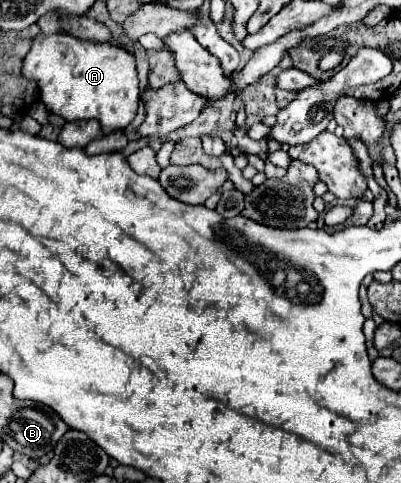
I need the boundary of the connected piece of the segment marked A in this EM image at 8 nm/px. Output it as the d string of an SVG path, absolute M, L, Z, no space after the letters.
M37 34L23 62L23 74L35 80L47 110L65 120L97 120L103 134L125 130L139 108L139 78L135 58L107 44L79 42L69 34Z

